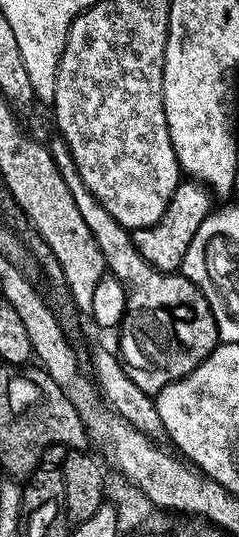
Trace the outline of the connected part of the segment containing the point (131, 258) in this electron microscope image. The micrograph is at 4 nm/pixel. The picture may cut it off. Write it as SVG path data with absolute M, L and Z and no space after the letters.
M57 140L51 157L63 176L63 184L71 188L71 196L75 196L75 204L87 228L91 228L91 236L95 236L99 244L106 271L115 275L125 289L125 315L119 327L120 361L130 371L141 370L140 381L149 388L160 388L185 377L219 344L219 327L210 299L204 298L205 294L184 273L164 274L143 260L140 252L133 247L130 231L124 230L81 183L73 157L64 141Z

